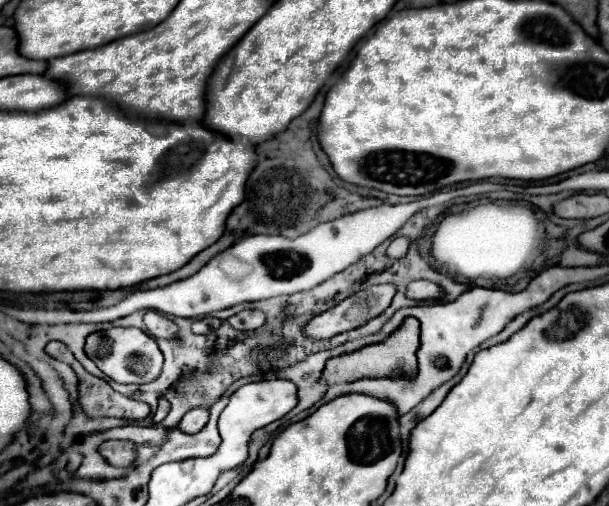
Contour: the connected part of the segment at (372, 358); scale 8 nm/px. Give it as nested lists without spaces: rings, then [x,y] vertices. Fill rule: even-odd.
[[[406,318],[398,330],[392,332],[384,342],[364,346],[356,352],[342,354],[338,358],[328,360],[324,368],[324,380],[328,384],[338,384],[338,382],[350,382],[366,376],[398,376],[398,374],[416,374],[416,352],[420,348],[420,324],[416,318]]]

